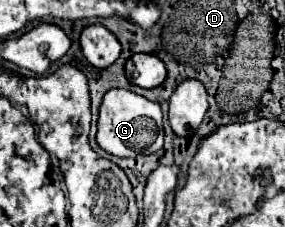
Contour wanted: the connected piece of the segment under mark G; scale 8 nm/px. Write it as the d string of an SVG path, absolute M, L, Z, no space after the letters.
M110 90L104 94L100 104L98 118L98 134L96 142L102 150L114 156L138 156L138 154L154 154L164 144L164 128L162 128L162 110L156 102L146 100L130 90Z

